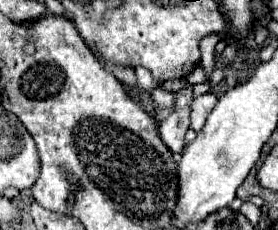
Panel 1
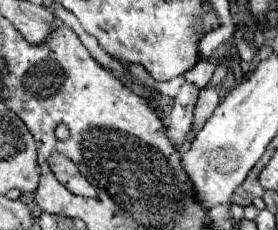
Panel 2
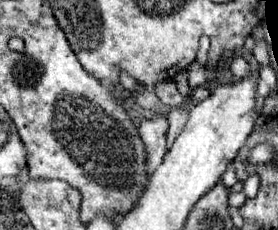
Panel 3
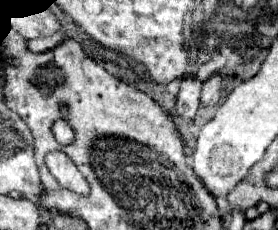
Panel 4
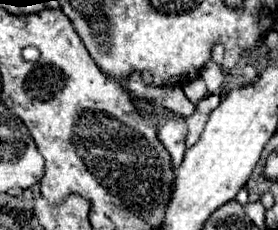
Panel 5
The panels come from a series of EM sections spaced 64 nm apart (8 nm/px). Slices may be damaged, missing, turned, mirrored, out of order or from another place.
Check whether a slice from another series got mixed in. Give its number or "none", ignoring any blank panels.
none

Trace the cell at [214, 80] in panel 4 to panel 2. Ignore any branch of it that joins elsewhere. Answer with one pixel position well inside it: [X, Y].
[208, 102]

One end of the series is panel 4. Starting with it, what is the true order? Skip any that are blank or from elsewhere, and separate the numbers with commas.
4, 2, 1, 5, 3

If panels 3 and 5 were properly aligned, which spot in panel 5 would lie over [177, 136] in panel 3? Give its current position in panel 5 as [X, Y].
[193, 144]

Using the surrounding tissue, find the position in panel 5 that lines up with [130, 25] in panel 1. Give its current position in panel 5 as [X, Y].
[133, 26]

